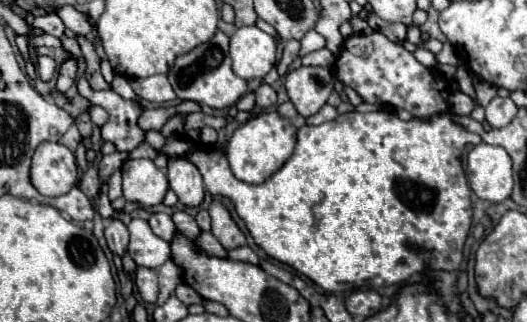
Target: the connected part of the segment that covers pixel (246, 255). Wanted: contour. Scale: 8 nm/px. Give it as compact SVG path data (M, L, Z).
M243 245L243 247L237 247L237 249L231 249L229 253L227 253L227 257L229 259L237 259L237 261L247 261L247 263L259 263L259 257L257 257L257 253L251 249L251 247L247 247L247 245Z

